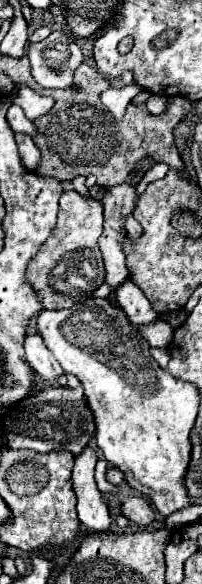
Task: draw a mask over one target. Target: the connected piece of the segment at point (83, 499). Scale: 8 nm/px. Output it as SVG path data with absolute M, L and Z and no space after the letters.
M88 446L80 456L74 460L72 470L72 486L78 498L78 518L80 522L92 530L102 532L110 528L110 514L108 504L102 492L96 488L94 482L94 466L96 466L96 452Z

